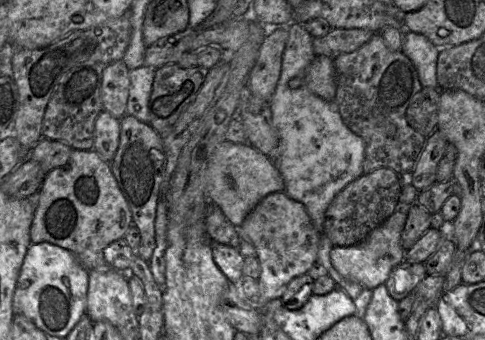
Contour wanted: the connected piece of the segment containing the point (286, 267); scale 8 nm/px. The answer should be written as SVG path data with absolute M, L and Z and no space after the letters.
M284 191L274 192L264 197L248 214L241 227L242 233L248 237L256 251L256 258L261 267L259 287L261 292L260 305L256 306L262 311L263 307L273 299L281 298L289 282L303 274L317 262L319 242L321 235L314 227L306 207L299 201L289 197Z

